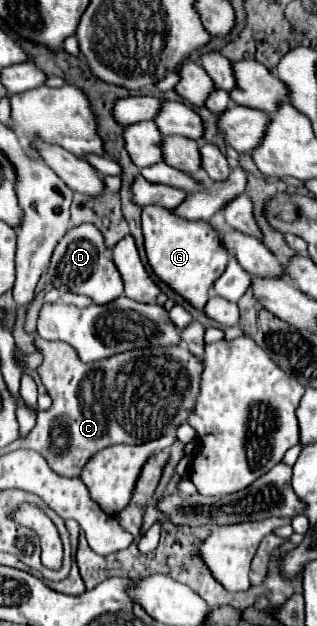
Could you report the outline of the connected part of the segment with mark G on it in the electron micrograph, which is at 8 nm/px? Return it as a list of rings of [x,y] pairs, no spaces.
[[[147,205],[143,207],[143,235],[147,259],[155,275],[183,295],[193,307],[203,309],[209,301],[211,285],[221,277],[229,261],[219,233],[207,221],[189,221],[165,207]]]

